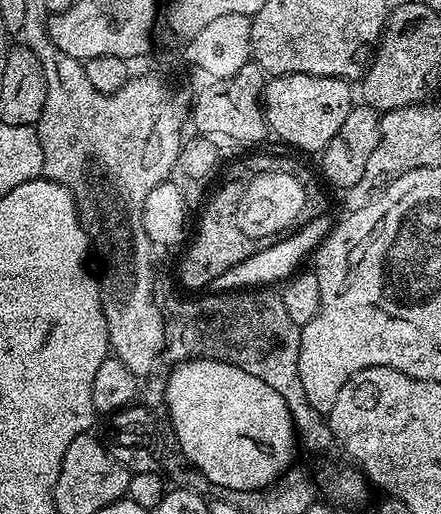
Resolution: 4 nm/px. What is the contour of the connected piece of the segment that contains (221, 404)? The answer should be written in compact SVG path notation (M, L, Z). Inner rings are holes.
M187 358L176 364L179 365L172 370L171 377L167 380L167 412L171 415L171 428L175 431L175 440L179 443L184 458L207 479L208 485L216 484L237 491L257 491L261 488L271 487L280 476L292 467L291 459L295 456L297 429L294 420L291 419L291 411L285 398L281 398L281 394L277 394L277 390L273 390L273 386L265 386L265 382L261 382L261 378L253 378L253 374L245 374L245 370L224 360Z

